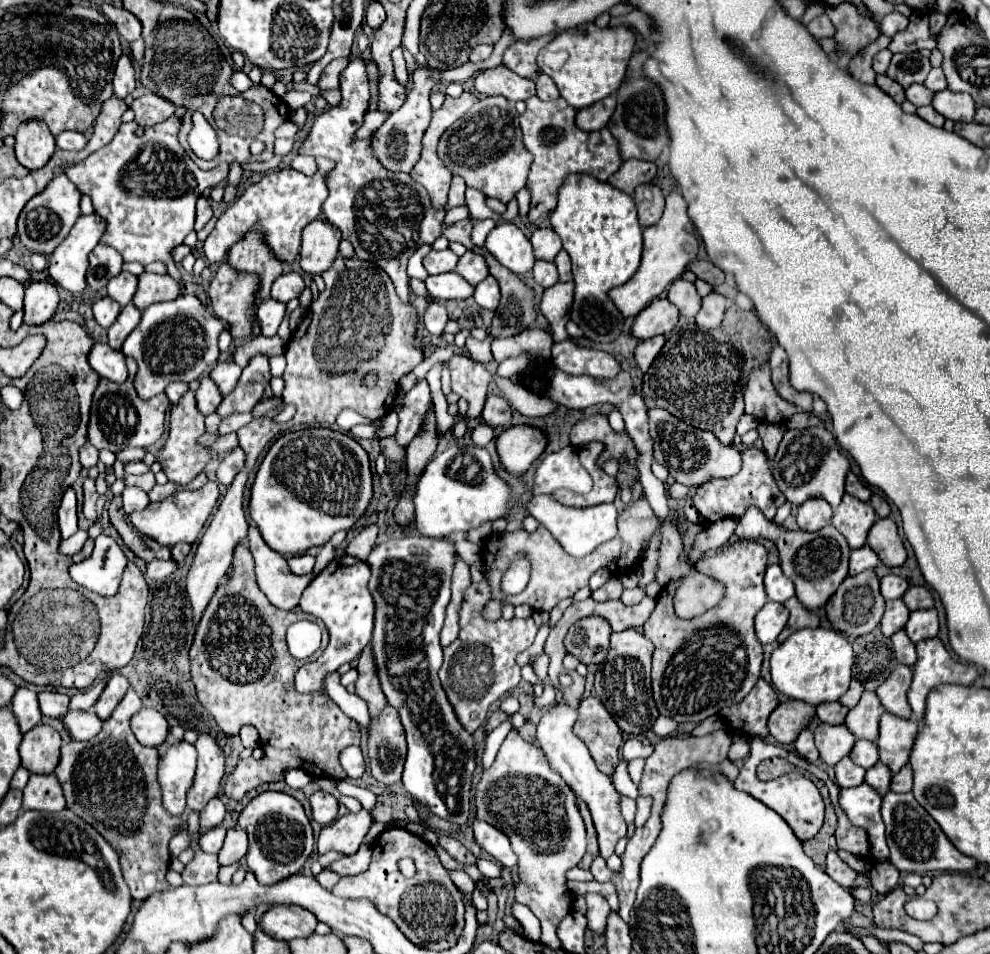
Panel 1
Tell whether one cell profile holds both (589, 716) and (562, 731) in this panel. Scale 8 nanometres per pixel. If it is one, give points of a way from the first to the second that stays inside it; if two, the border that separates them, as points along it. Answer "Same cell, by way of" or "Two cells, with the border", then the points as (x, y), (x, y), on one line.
Two cells, with the border (578, 708), (579, 716), (573, 731), (588, 747), (598, 770), (603, 772), (603, 775), (612, 778)

